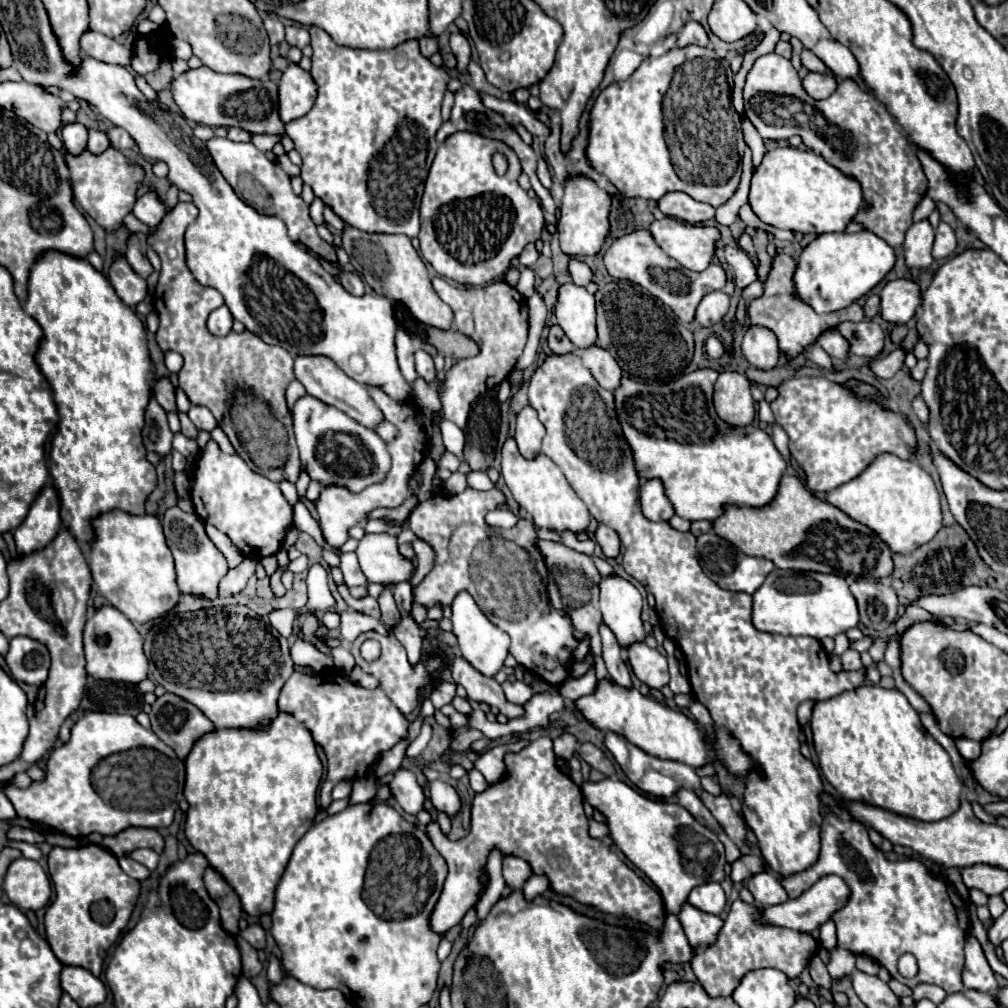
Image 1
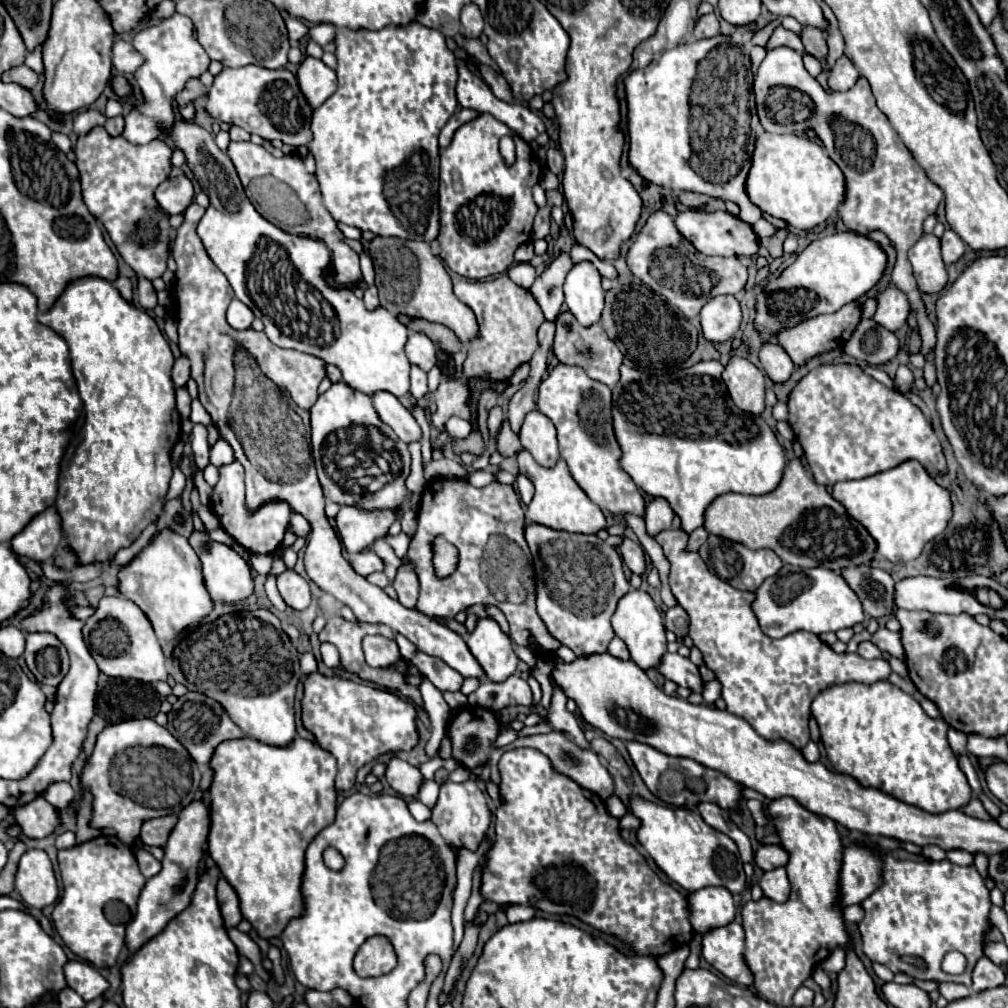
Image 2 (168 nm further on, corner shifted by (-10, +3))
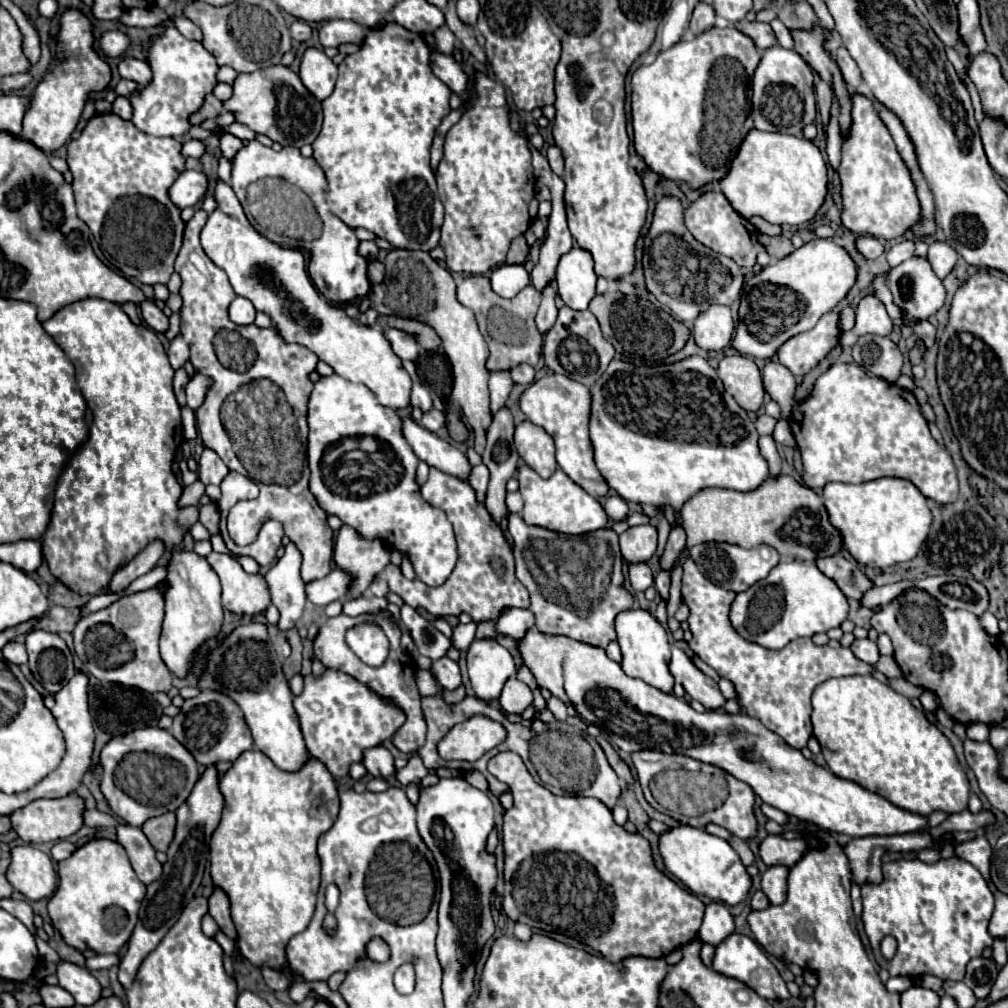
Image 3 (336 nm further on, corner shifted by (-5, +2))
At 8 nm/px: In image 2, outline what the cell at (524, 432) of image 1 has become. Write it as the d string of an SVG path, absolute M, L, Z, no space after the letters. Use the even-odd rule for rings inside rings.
M530 411L522 423L520 431L522 447L530 451L530 455L542 467L552 467L558 461L558 445L556 445L556 429L554 423L540 411Z

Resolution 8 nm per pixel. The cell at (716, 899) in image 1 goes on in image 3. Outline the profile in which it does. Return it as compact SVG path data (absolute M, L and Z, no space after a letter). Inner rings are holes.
M719 902L707 904L699 938L711 946L719 946L733 932L735 932L735 924L729 910Z

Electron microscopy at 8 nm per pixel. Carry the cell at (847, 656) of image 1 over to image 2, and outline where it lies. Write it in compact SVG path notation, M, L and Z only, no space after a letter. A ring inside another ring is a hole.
M862 641L858 645L858 655L864 659L876 659L876 657L880 657L880 649L870 641Z

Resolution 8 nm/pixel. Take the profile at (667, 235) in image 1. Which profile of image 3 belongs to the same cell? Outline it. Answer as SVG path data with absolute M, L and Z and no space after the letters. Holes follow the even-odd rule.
M703 192L699 196L699 200L695 200L687 210L685 210L685 224L689 228L689 232L705 246L709 246L711 250L733 258L739 266L743 268L753 268L755 266L755 258L759 254L759 250L763 248L759 244L759 232L755 226L751 226L749 220L741 218L731 204L727 202L727 198L723 196L723 192Z

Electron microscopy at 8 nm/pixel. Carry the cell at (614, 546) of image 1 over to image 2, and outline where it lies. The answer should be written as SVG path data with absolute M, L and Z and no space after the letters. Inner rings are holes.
M622 537L622 543L618 547L618 553L622 555L622 561L628 565L628 569L636 575L644 575L646 573L646 559L644 559L644 551L642 547L632 541L630 537Z

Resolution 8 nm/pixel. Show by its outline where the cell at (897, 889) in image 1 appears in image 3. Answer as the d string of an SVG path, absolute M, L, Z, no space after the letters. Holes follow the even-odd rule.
M953 856L953 858L949 858L949 860L939 860L939 862L935 862L935 864L925 864L925 862L917 860L917 858L915 858L915 860L897 860L897 862L893 862L893 866L889 866L889 870L885 868L885 878L881 880L879 888L861 888L861 896L863 896L863 916L861 916L863 928L865 928L867 936L869 936L869 942L871 942L871 948L873 948L873 954L875 954L877 964L879 964L881 968L889 970L891 976L921 978L921 976L925 976L925 974L933 974L933 976L939 976L939 978L943 978L943 980L963 980L967 962L969 962L971 958L975 958L975 956L981 956L983 948L987 948L987 946L993 944L993 938L991 938L989 932L987 932L987 924L989 924L991 914L993 914L993 892L989 890L987 882L985 882L985 878L979 874L979 870L973 868L969 862L957 858L957 856ZM887 934L895 936L895 940L897 940L897 944L899 944L899 946L897 946L897 952L895 952L895 956L893 956L891 960L885 960L883 954L881 954L881 940L883 940Z

